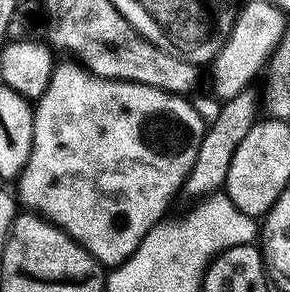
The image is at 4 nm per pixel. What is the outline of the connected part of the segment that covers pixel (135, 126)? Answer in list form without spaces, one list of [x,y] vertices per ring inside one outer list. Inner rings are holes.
[[[68,63],[72,65],[60,65],[57,64],[52,71],[52,78],[50,79],[50,83],[43,96],[38,99],[38,102],[34,107],[34,116],[32,122],[34,123],[34,131],[32,132],[32,150],[30,151],[30,159],[26,163],[26,167],[23,172],[20,173],[18,178],[18,186],[20,185],[20,193],[18,192],[18,197],[21,202],[24,201],[31,210],[37,211],[43,216],[47,217],[49,221],[53,224],[59,226],[60,229],[64,229],[69,233],[73,239],[81,245],[90,254],[90,256],[95,257],[97,261],[100,262],[101,266],[104,267],[115,267],[124,262],[125,259],[128,258],[129,255],[142,243],[142,239],[147,233],[149,233],[155,225],[161,224],[165,220],[164,212],[168,209],[168,203],[171,201],[172,196],[175,195],[183,188],[184,181],[188,177],[188,172],[190,171],[190,167],[194,167],[194,159],[198,155],[198,147],[202,143],[202,139],[204,138],[204,131],[206,128],[206,121],[203,121],[200,118],[200,113],[195,109],[194,106],[188,102],[189,98],[184,95],[177,95],[175,93],[167,93],[165,89],[155,89],[154,87],[150,87],[149,85],[139,85],[138,83],[134,83],[133,81],[111,81],[110,79],[106,79],[105,77],[96,77],[93,73],[88,72],[82,65],[78,63]]]

